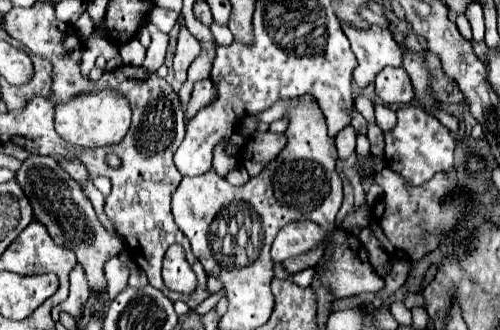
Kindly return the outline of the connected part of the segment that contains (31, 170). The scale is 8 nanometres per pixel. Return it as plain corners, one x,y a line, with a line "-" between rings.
30,154
20,170
16,172
16,182
22,186
26,198
32,202
34,218
48,228
48,234
56,244
72,248
78,262
84,266
90,290
98,290
102,294
100,302
106,296
106,280
104,280
104,264
118,256
124,248
124,240
118,234
108,232
96,218
94,208
80,186
56,164
54,158

